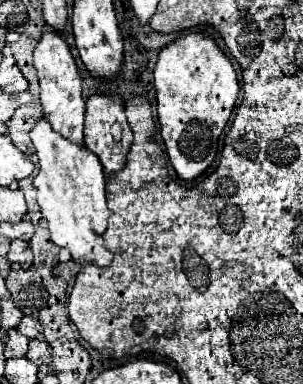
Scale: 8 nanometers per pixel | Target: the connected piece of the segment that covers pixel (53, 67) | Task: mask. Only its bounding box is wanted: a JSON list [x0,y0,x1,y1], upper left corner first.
[34,26,84,144]

